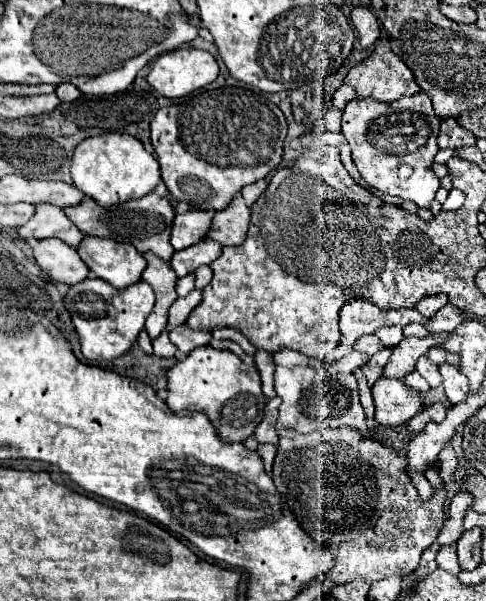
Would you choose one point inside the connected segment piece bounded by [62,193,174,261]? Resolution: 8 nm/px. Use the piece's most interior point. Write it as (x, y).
(146, 223)

